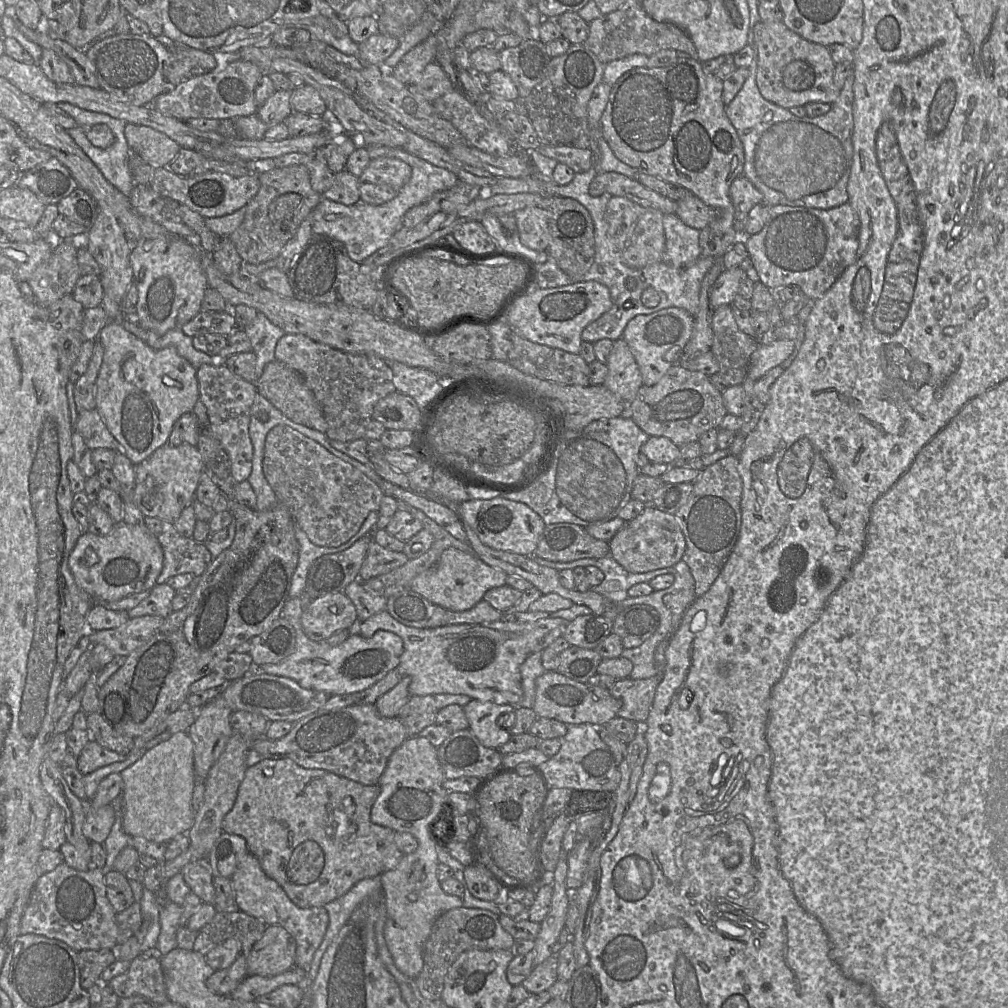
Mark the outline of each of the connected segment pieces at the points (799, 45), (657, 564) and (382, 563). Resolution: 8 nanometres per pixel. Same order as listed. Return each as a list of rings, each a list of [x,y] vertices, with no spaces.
[[[759,21],[753,36],[758,59],[756,83],[766,100],[790,109],[813,102],[832,104],[838,98],[841,90],[833,82],[836,64],[827,47],[802,38],[782,21]]]
[[[646,506],[634,519],[627,522],[609,541],[610,555],[627,571],[644,573],[674,567],[686,549],[680,524],[673,514]]]
[[[372,539],[359,571],[359,579],[364,582],[372,577],[386,574],[404,565],[408,560],[403,551],[387,550]]]

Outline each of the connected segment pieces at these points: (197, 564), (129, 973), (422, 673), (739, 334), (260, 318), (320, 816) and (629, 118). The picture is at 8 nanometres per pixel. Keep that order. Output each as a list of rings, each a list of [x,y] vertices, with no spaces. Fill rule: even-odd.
[[[145,516],[144,525],[158,539],[164,553],[163,568],[156,584],[163,584],[169,578],[184,573],[200,577],[212,562],[212,554],[205,544],[193,537],[182,536],[174,523]]]
[[[141,954],[130,961],[129,968],[113,977],[109,986],[120,998],[142,996],[159,1005],[169,1001],[160,959],[143,958]]]
[[[385,610],[363,621],[360,635],[370,638],[376,631],[385,630],[401,637],[403,653],[396,670],[402,677],[411,678],[410,696],[462,694],[475,700],[519,707],[523,696],[521,665],[541,638],[566,623],[562,618],[521,623],[502,619],[480,624],[414,628],[398,622]]]
[[[721,305],[714,310],[712,328],[711,351],[719,364],[720,375],[728,386],[742,384],[747,377],[751,356],[758,347],[757,339],[741,331],[735,321],[731,305]]]
[[[257,312],[254,321],[244,328],[256,355],[257,380],[265,366],[275,360],[275,348],[278,340],[286,333],[273,324],[263,313]]]
[[[265,758],[247,768],[222,829],[246,840],[248,851],[258,859],[264,873],[282,887],[296,906],[324,907],[360,880],[395,868],[404,856],[395,843],[396,831],[371,821],[371,809],[380,791],[379,784],[363,785],[327,770],[303,768],[290,758]]]
[[[678,54],[677,59],[667,66],[635,67],[614,83],[600,121],[601,136],[620,161],[639,172],[686,188],[717,211],[717,217],[708,225],[712,233],[711,241],[701,250],[701,256],[722,258],[726,251],[742,238],[733,227],[734,207],[729,189],[733,181],[743,174],[744,147],[726,115],[723,81],[715,74],[705,72],[698,59],[687,54]]]

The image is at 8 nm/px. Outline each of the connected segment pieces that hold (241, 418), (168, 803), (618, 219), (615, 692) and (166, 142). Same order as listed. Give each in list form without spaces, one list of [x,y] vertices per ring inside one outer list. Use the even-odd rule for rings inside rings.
[[[223,362],[203,364],[196,370],[199,400],[205,405],[210,429],[229,456],[231,474],[237,483],[248,479],[252,470],[253,445],[249,435],[251,408],[258,393],[250,383],[231,372]]]
[[[187,731],[173,734],[167,740],[149,749],[138,761],[120,773],[123,779],[124,815],[122,826],[126,834],[143,837],[156,843],[168,843],[181,834],[187,834],[194,823],[192,795],[195,785],[194,744]]]
[[[611,197],[605,209],[607,234],[627,266],[642,269],[662,260],[666,246],[663,218],[660,210],[643,207],[624,197]]]
[[[661,675],[646,679],[616,680],[609,689],[611,695],[622,701],[617,716],[643,725],[648,718]]]
[[[127,123],[124,134],[131,151],[158,167],[169,167],[181,149],[176,141],[149,126]]]

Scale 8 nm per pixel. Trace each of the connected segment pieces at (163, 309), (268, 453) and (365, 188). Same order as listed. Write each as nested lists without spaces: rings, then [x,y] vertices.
[[[178,235],[142,239],[131,244],[130,262],[138,292],[135,321],[159,336],[181,328],[202,310],[208,288],[200,248]]]
[[[279,424],[267,433],[262,468],[279,503],[288,508],[296,524],[317,546],[337,547],[347,542],[358,532],[368,514],[379,510],[384,496],[380,487],[361,471],[285,424]]]
[[[398,158],[371,159],[359,176],[360,200],[372,205],[392,200],[409,181],[411,173],[410,165]]]

